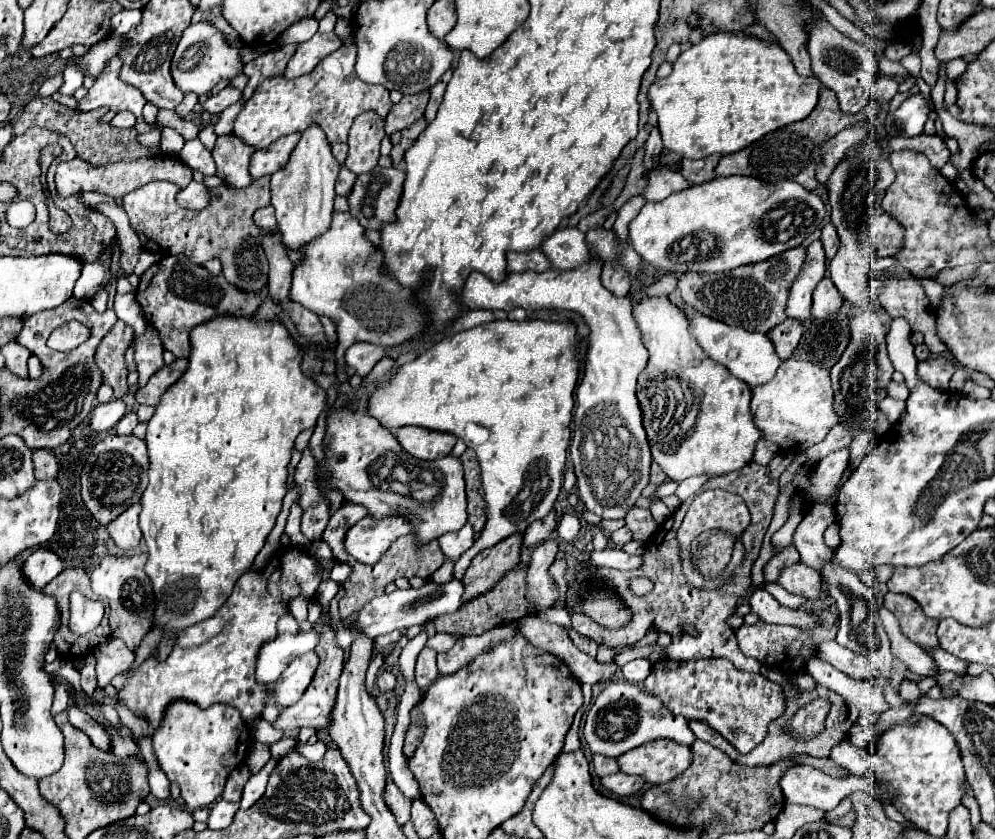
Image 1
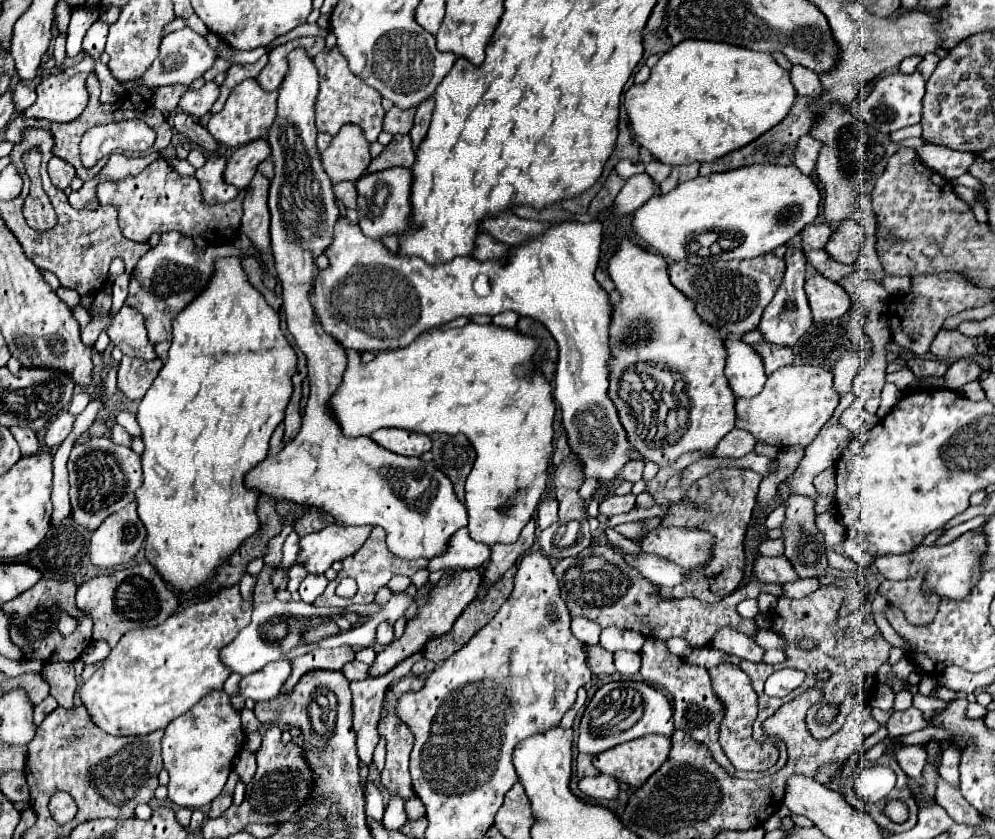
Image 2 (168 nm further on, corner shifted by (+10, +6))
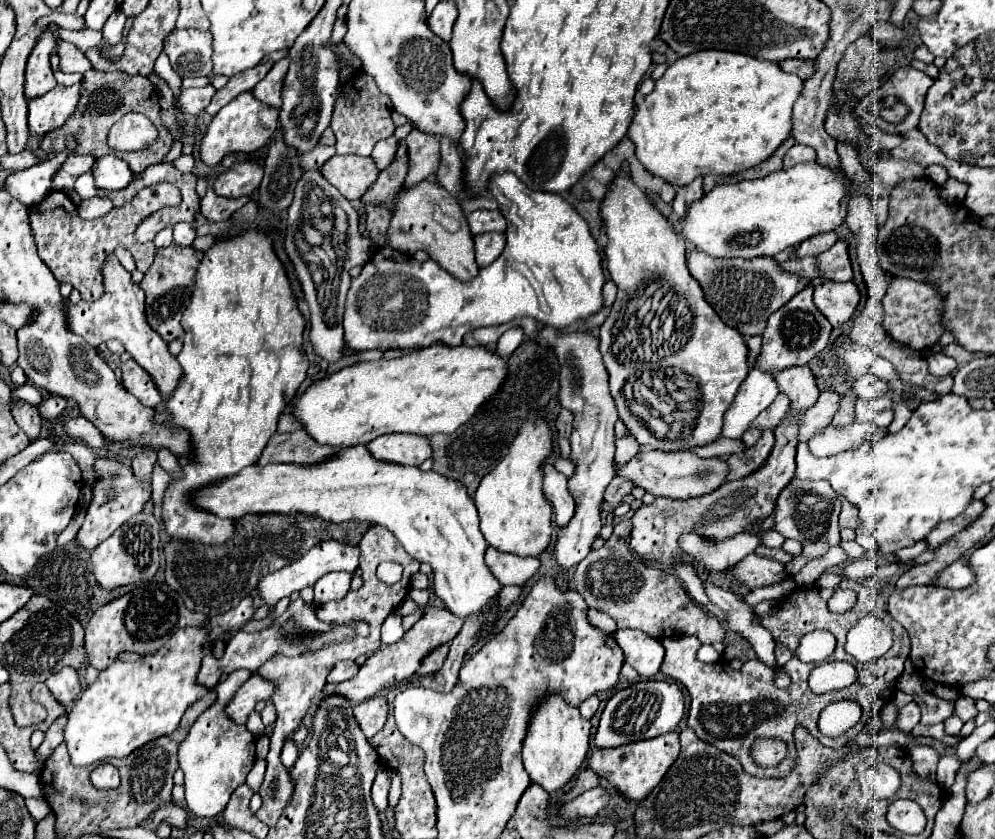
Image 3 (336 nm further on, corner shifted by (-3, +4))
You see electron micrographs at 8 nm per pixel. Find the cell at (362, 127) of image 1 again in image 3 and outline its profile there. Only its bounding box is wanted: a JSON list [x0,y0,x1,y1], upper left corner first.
[320,156,380,202]

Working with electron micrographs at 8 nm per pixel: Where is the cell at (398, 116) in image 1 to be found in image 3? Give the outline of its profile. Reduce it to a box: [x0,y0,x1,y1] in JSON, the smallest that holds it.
[406,130,440,186]

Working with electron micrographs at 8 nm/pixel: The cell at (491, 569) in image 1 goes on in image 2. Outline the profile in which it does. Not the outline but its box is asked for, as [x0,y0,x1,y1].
[371,568,483,676]

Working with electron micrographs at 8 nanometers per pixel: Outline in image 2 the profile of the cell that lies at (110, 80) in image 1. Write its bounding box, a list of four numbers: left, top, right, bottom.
[23,56,95,122]

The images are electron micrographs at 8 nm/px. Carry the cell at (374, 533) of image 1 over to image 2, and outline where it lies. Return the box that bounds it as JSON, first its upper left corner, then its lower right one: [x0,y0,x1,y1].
[297,524,371,574]

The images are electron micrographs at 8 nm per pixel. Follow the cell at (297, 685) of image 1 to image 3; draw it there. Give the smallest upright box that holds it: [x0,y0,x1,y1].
[224,674,272,724]

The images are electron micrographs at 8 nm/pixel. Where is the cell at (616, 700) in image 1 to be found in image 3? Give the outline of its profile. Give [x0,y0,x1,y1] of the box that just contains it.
[596,680,684,748]

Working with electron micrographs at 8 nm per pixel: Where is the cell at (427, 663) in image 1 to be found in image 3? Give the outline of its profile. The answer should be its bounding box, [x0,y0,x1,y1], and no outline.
[416,644,448,676]

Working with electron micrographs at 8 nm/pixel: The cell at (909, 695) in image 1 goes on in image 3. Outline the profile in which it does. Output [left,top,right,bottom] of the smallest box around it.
[954,698,978,722]

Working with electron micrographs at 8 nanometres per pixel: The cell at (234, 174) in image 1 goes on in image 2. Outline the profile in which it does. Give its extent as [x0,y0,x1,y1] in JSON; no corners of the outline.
[197,154,237,204]

